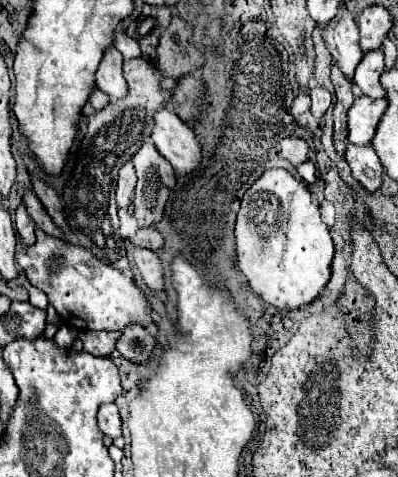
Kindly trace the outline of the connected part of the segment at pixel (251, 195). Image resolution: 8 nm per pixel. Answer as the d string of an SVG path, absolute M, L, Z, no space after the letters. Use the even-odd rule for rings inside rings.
M268 169L262 177L244 193L236 221L236 253L238 267L250 281L250 287L270 305L278 309L298 309L314 301L324 285L330 281L330 265L334 257L334 243L330 229L320 217L320 207L312 201L312 195L300 179L286 169Z

